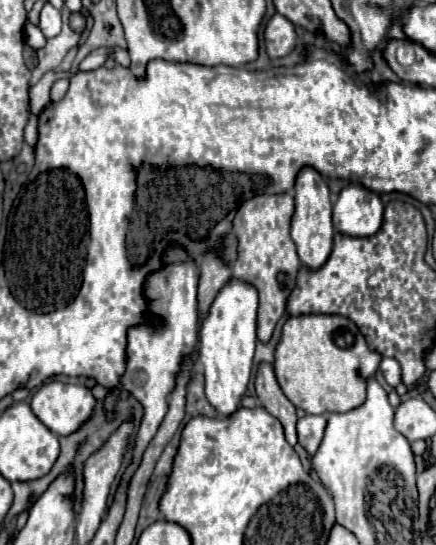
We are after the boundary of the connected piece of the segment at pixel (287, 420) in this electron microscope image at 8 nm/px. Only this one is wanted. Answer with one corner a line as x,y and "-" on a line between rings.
261,362
257,368
257,376
255,376
255,392
257,398
261,402
261,406
275,416
285,430
285,438
291,446
297,444
297,414
295,414
295,406
285,398
285,394
281,392
277,378
273,374
273,366
267,362

